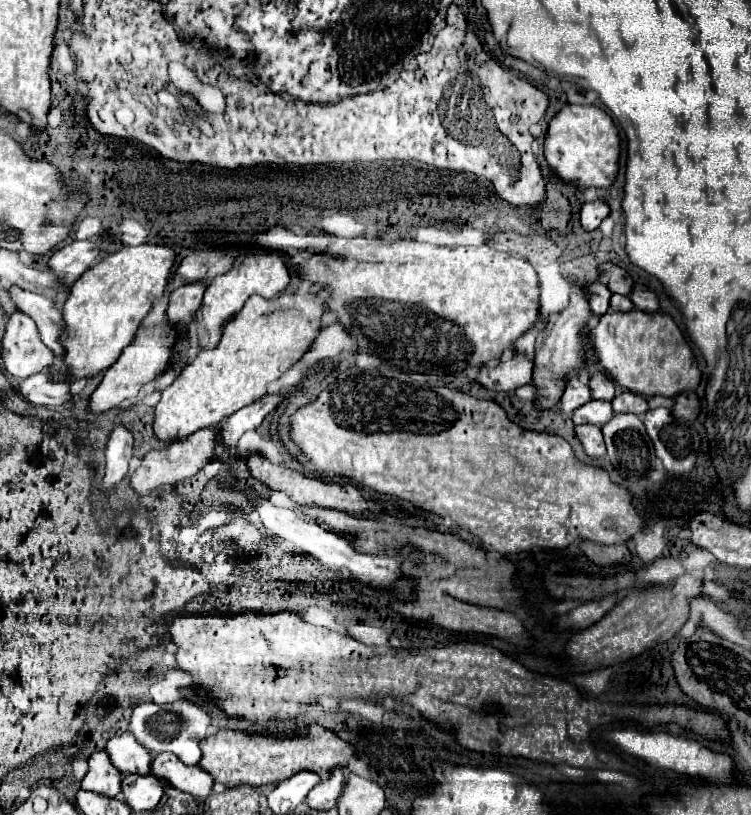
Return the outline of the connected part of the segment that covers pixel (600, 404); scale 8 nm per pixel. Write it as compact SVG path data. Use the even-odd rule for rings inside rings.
M589 400L585 406L573 410L573 424L605 424L613 416L611 404L605 400Z

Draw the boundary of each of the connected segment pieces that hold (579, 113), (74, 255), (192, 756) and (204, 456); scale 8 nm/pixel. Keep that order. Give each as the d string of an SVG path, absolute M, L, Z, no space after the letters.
M565 104L549 122L545 134L545 160L565 182L607 188L615 182L619 168L619 134L613 120L597 106Z
M69 242L63 248L55 250L49 258L49 268L59 274L61 286L71 286L91 264L99 258L99 248L95 242Z
M179 698L171 704L143 702L133 708L127 732L133 734L137 742L141 742L141 746L149 750L151 756L159 752L173 752L185 764L197 764L201 758L199 740L211 732L211 718L201 704L187 698Z
M209 428L209 430L197 430L195 434L191 434L189 438L185 438L183 442L173 442L171 446L165 446L163 450L151 450L149 454L145 454L141 466L131 474L131 488L139 494L139 496L147 496L153 490L161 488L161 486L173 486L183 478L189 478L193 474L197 474L205 464L209 464L217 454L219 454L219 446L217 446L217 430Z

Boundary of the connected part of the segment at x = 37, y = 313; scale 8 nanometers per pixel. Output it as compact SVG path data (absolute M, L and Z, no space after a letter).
M7 286L9 298L11 302L25 314L29 314L41 334L41 340L47 348L51 348L55 352L55 356L60 361L54 361L53 368L57 370L65 369L63 364L63 346L57 344L57 336L61 330L61 310L55 308L55 304L49 298L43 298L39 294L33 294L29 290L19 290L19 286Z

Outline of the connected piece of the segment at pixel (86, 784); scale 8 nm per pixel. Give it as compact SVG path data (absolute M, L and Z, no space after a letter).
M105 752L91 754L89 770L81 780L81 790L105 794L107 798L115 798L121 792L121 774L109 762Z

